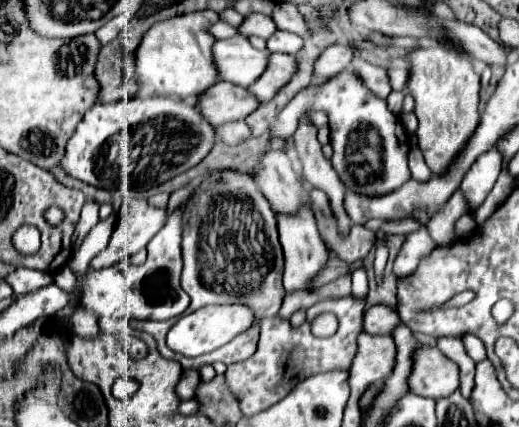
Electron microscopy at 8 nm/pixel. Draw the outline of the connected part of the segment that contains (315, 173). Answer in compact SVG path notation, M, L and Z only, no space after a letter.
M305 112L299 118L299 126L293 134L291 140L297 158L301 160L301 172L303 178L309 180L315 188L323 190L329 200L331 200L331 208L335 212L337 224L341 232L347 232L347 228L351 228L351 220L349 216L343 212L343 192L345 186L339 180L337 172L331 166L331 160L323 156L321 152L321 144L317 140L317 126L311 124L309 120L309 112Z

